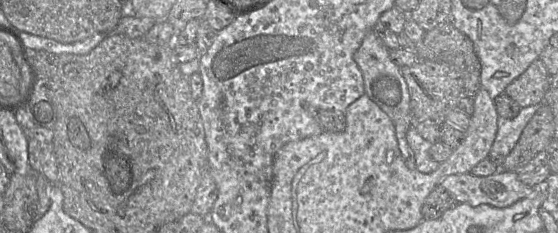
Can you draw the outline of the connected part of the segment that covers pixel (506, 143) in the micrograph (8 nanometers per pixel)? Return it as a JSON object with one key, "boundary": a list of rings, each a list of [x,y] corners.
{"boundary":[[[533,105],[521,108],[513,119],[502,118],[498,115],[498,128],[491,151],[506,157],[516,145],[523,129],[536,113],[538,107],[539,105]]]}

